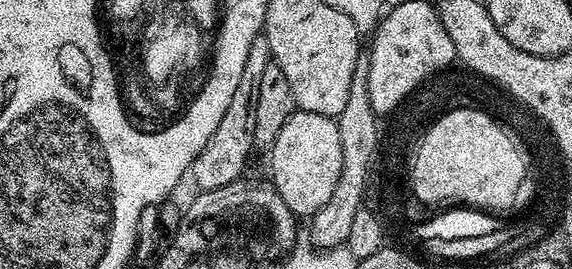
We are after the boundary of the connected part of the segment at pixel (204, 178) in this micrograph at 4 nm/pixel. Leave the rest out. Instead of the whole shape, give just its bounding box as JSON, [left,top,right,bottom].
[191,35,271,190]

